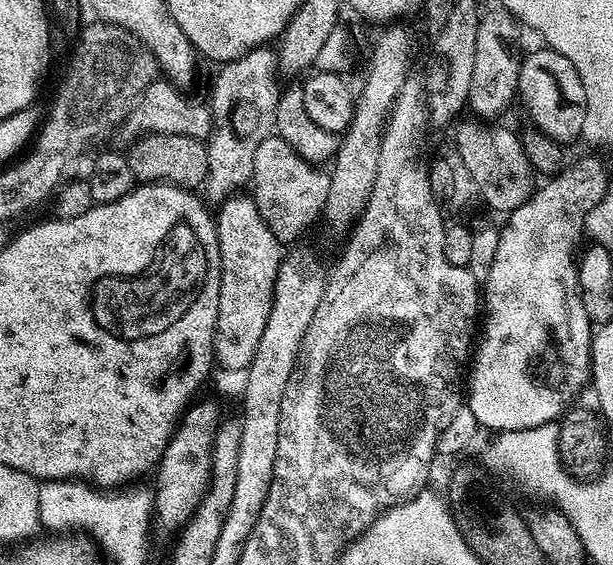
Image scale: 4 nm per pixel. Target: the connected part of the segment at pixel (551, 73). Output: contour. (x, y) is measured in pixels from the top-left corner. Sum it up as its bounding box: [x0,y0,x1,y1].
[517,49,587,144]

